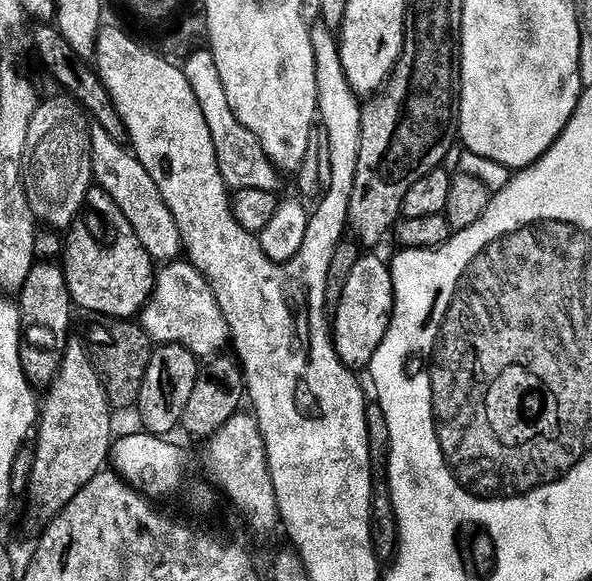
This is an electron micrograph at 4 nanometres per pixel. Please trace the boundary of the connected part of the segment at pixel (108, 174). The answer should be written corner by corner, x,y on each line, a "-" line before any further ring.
108,140
94,141
93,177
96,185
101,185
105,189
102,191
121,209
123,216
127,216
131,228
135,228
135,236
139,236
139,244
147,248
150,256
155,260
173,260
177,253
182,253
181,233
175,224
175,216
171,216
165,200
159,196
159,188
155,188
155,180
147,176
147,168
143,168
132,149

